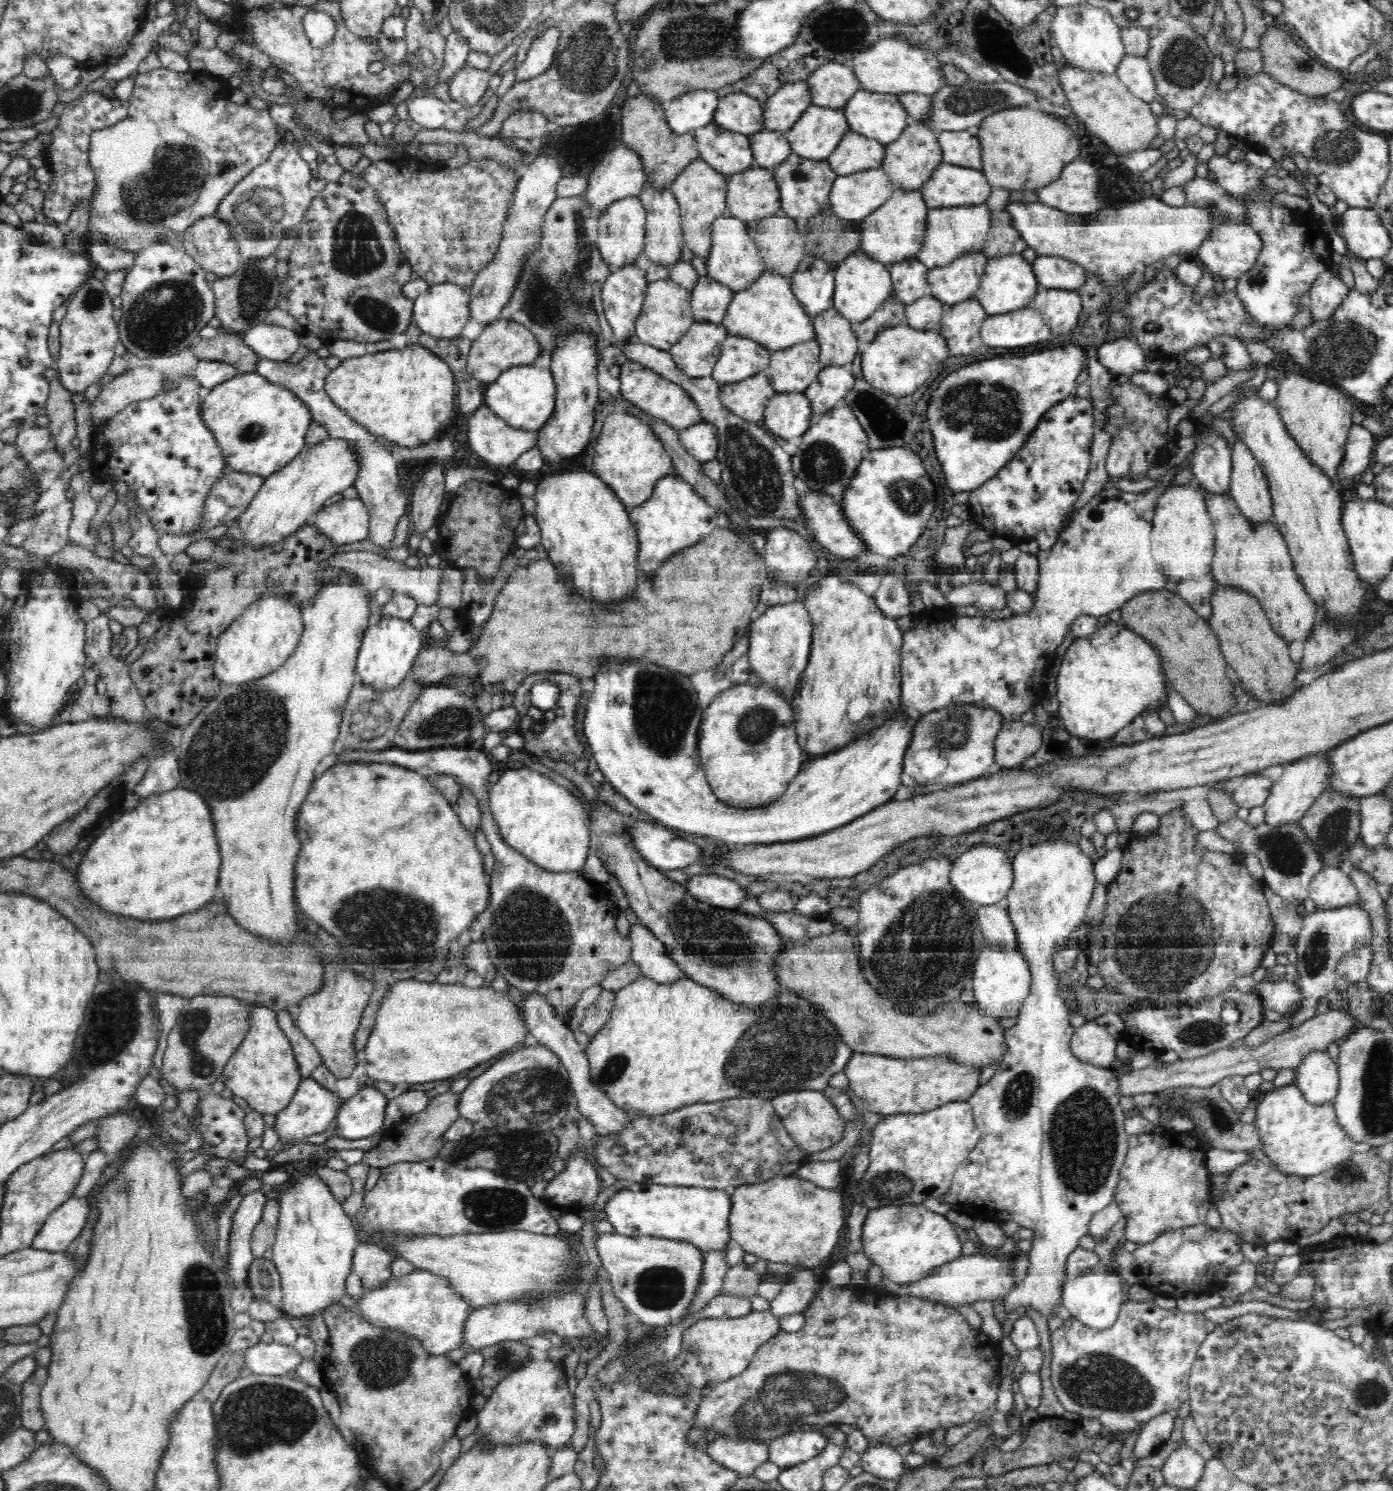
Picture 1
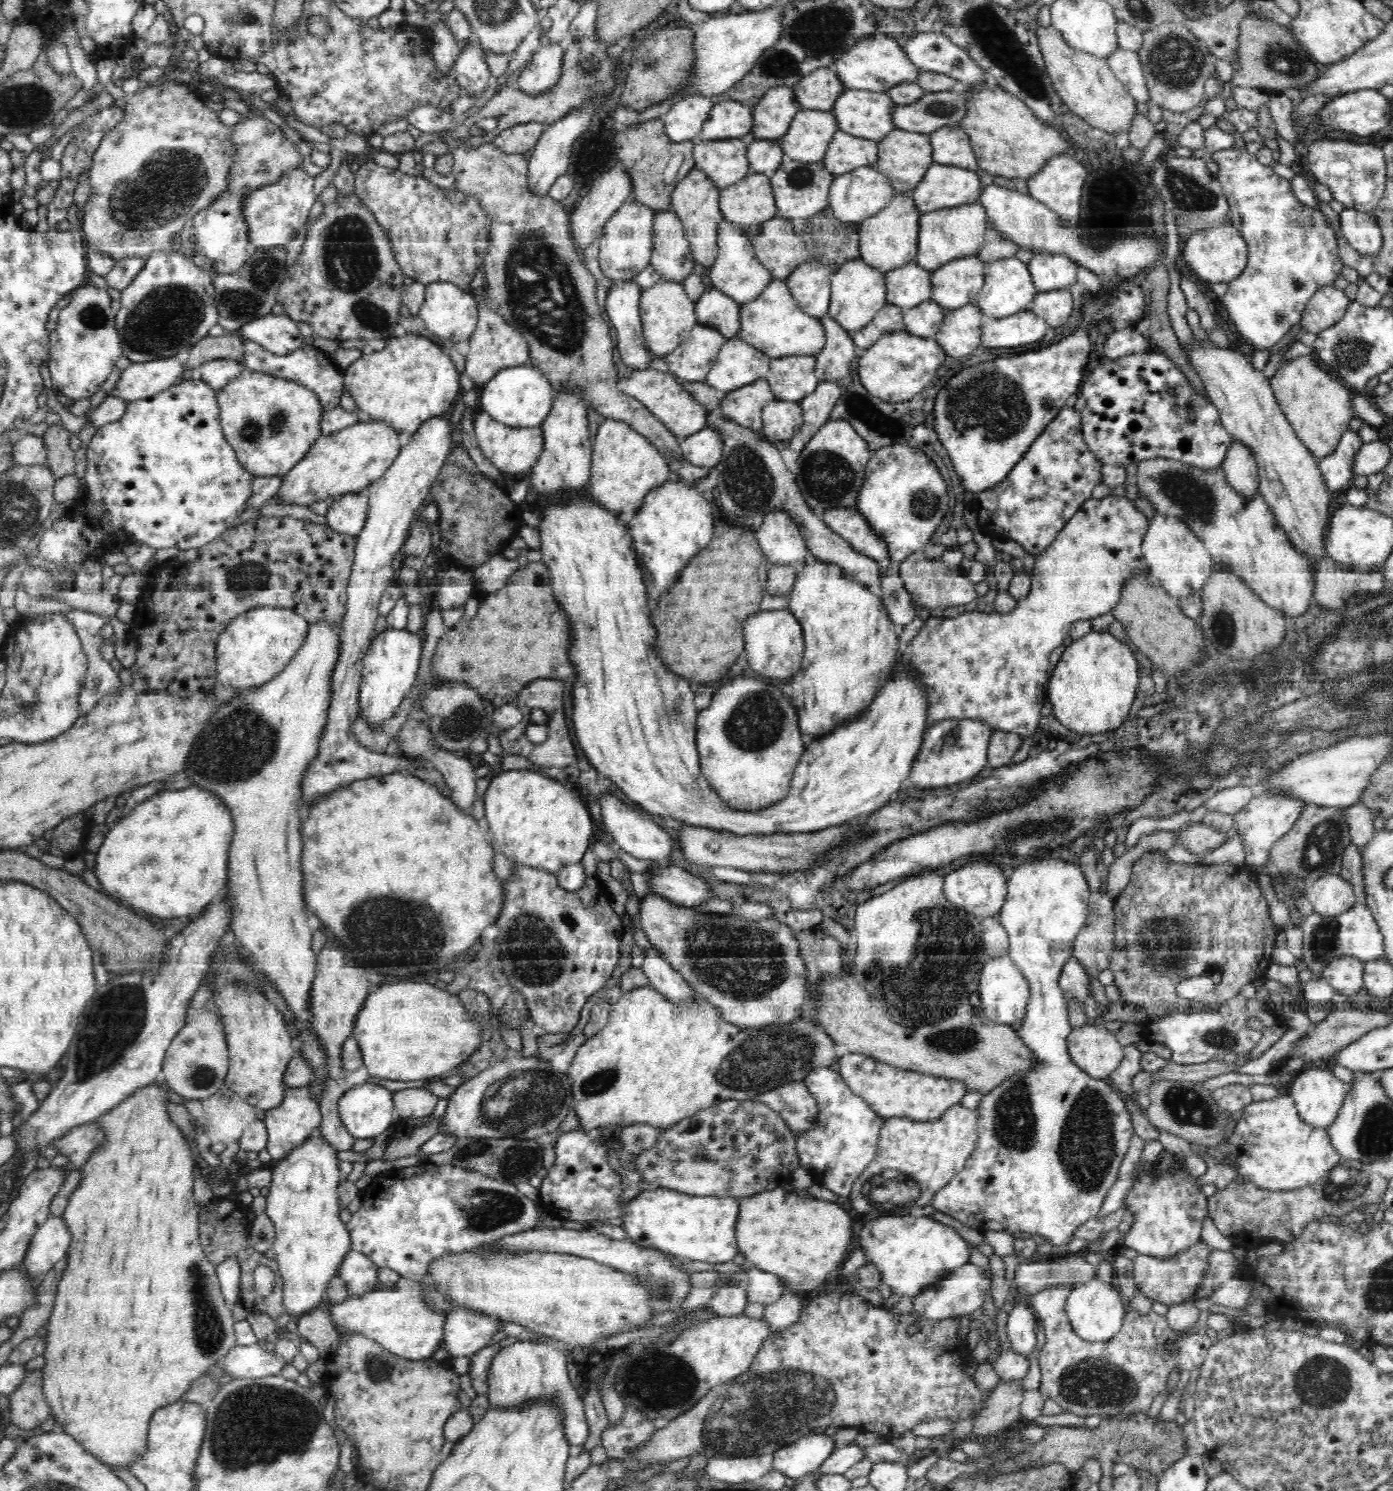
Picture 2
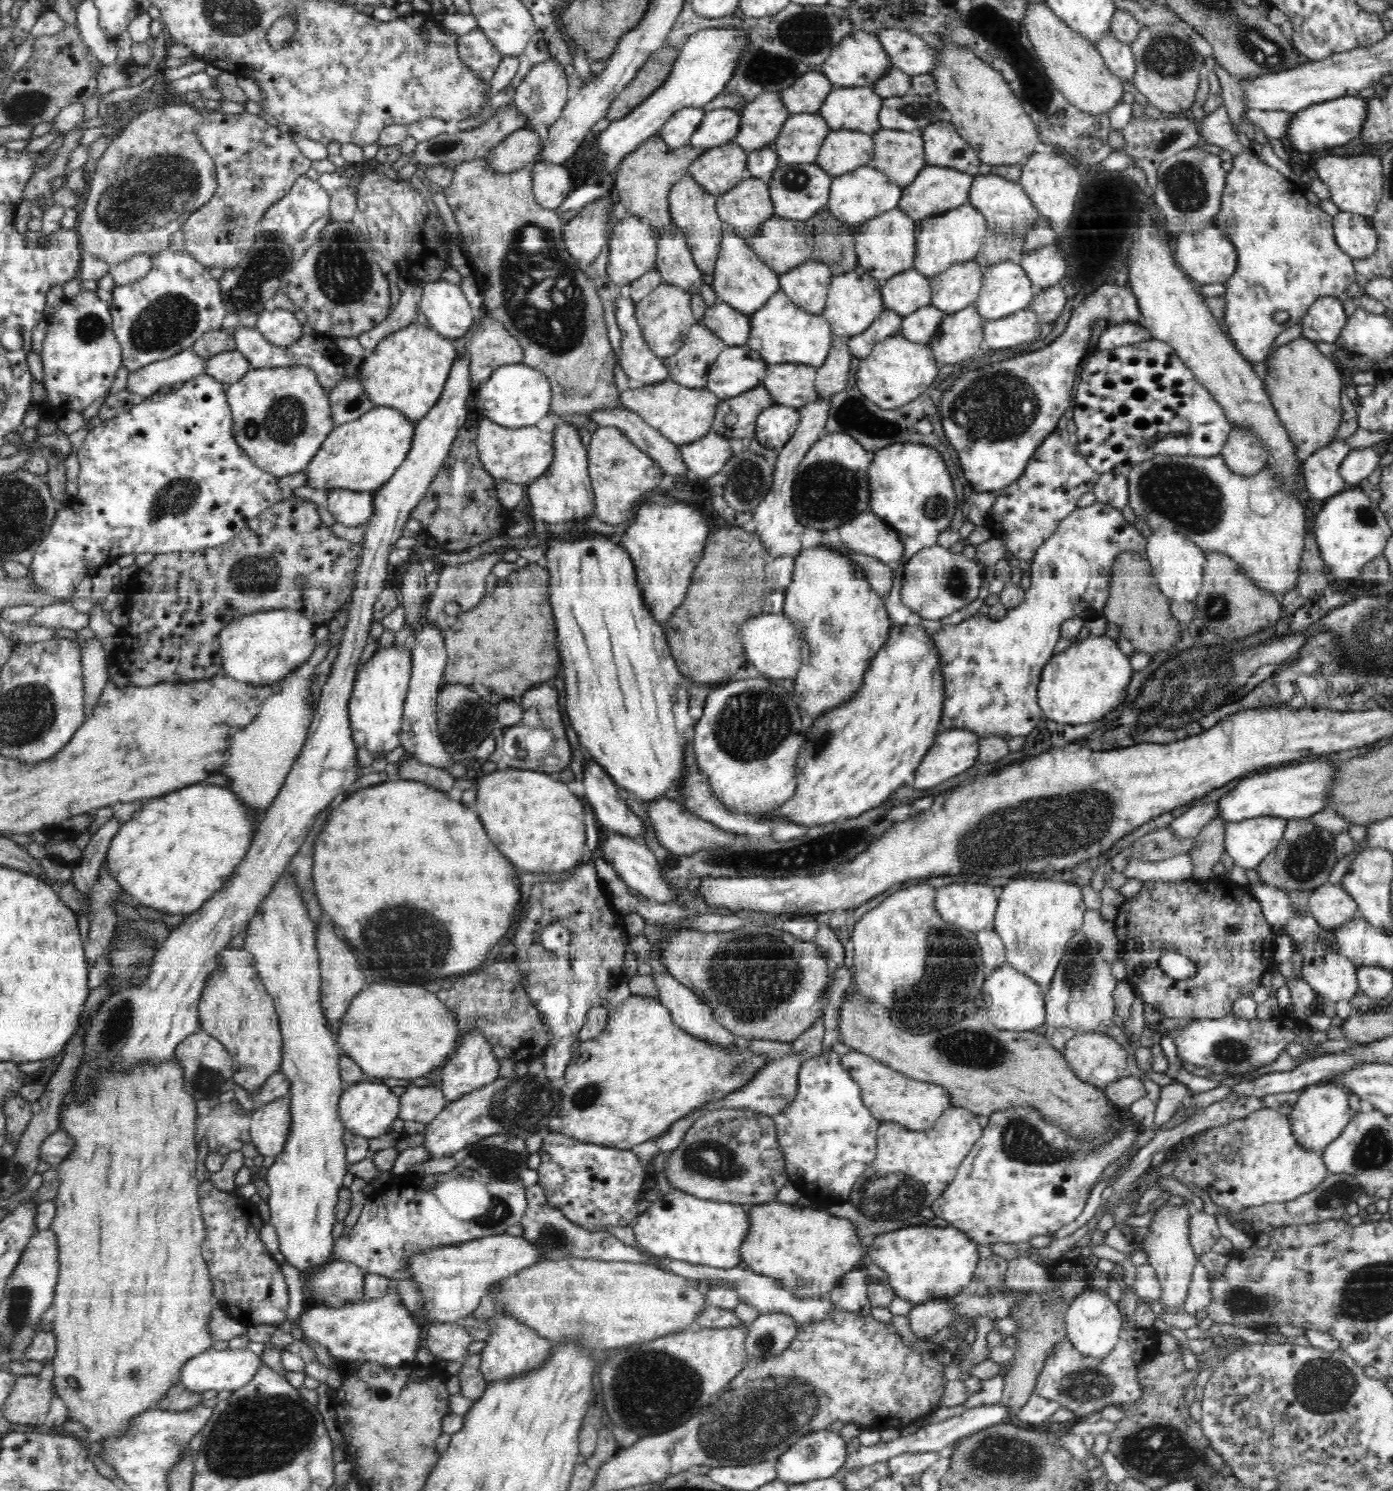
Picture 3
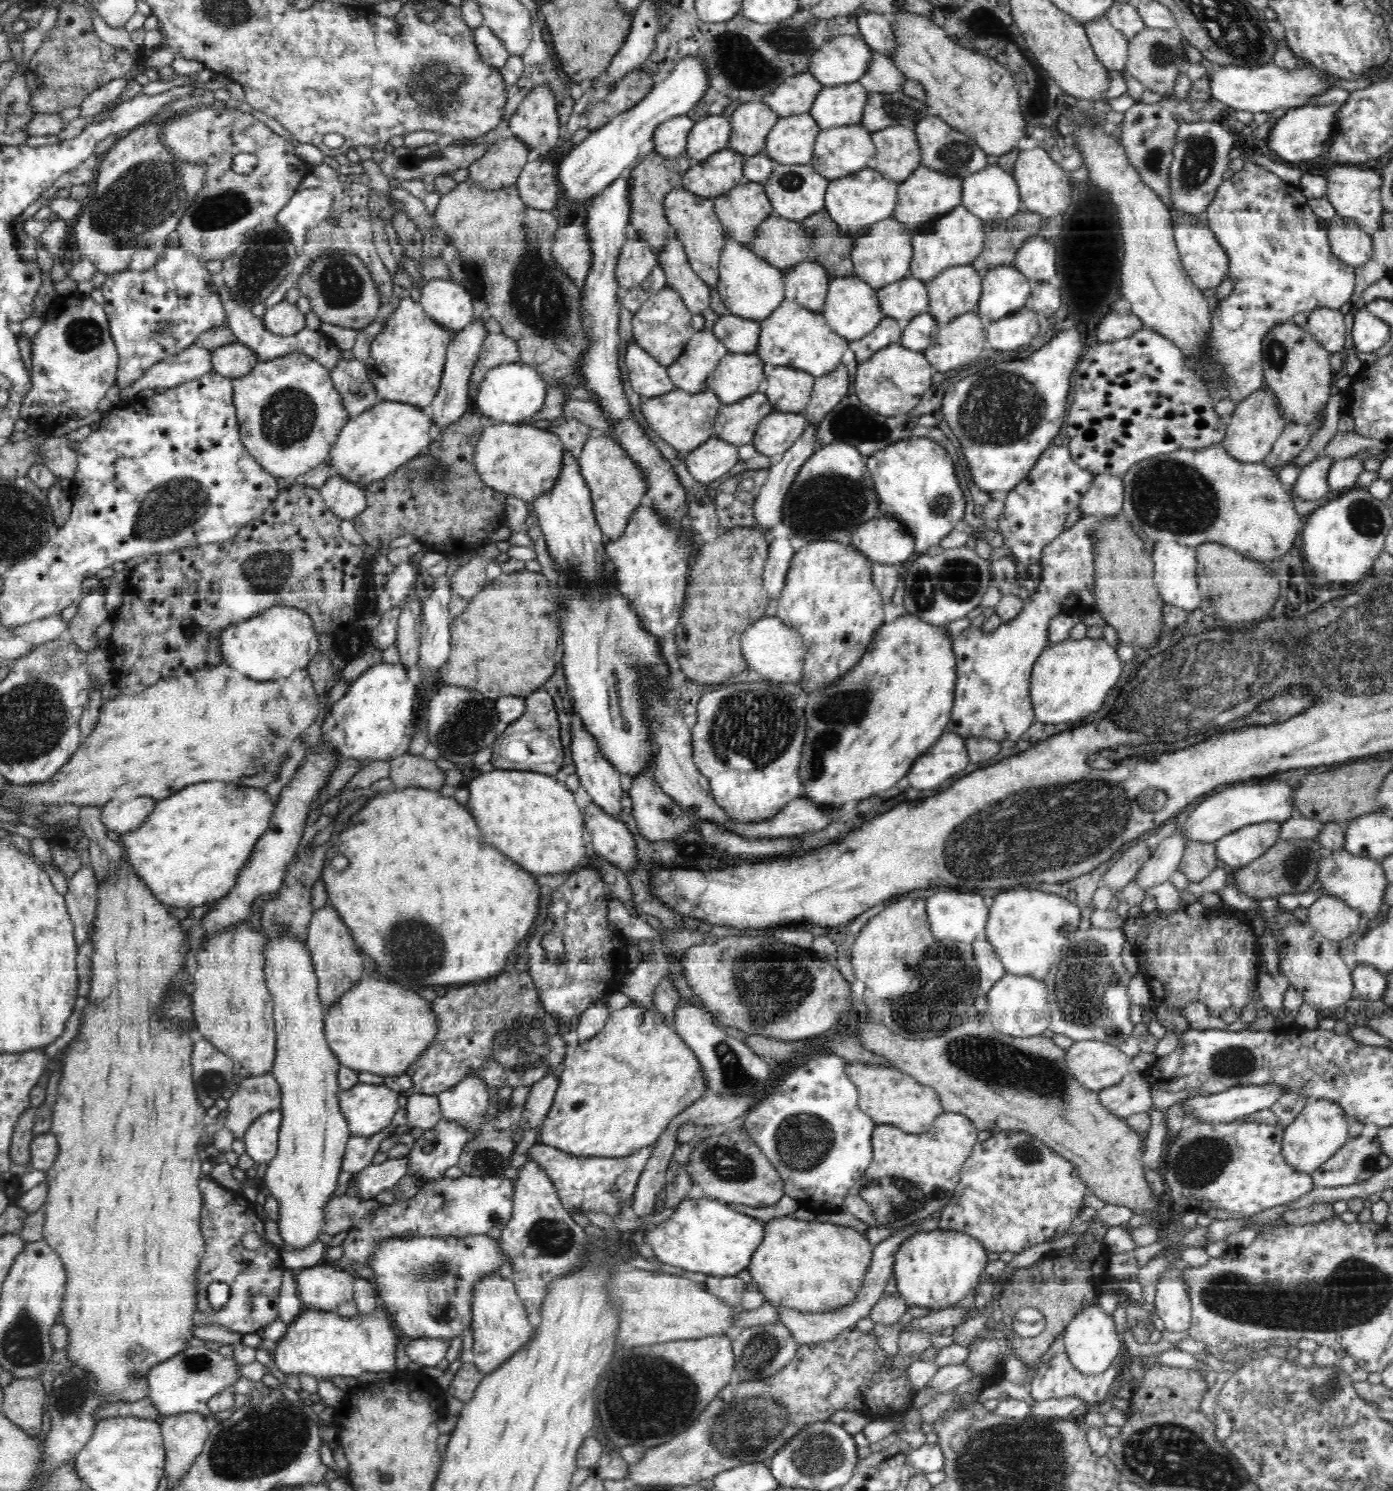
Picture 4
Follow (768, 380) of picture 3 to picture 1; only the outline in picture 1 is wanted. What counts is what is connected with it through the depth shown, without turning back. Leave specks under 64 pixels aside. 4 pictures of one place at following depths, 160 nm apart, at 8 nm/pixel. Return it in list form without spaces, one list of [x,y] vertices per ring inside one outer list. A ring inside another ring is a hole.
[[[815,338],[808,341],[772,352],[765,371],[776,393],[803,393],[820,374],[820,344]]]

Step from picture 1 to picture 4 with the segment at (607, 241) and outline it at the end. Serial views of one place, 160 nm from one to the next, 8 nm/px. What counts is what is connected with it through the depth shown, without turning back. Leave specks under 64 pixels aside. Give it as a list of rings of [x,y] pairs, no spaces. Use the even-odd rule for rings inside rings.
[[[626,238],[616,260],[616,279],[624,289],[641,286],[648,274],[658,265],[658,255],[647,242],[638,238]]]

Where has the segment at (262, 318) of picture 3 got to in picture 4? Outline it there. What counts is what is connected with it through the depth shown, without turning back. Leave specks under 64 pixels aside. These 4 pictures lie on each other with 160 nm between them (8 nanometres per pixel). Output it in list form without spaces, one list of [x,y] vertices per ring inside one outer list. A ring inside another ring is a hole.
[[[284,300],[268,308],[263,320],[266,330],[282,337],[296,334],[306,327],[306,316],[300,312],[297,304]]]

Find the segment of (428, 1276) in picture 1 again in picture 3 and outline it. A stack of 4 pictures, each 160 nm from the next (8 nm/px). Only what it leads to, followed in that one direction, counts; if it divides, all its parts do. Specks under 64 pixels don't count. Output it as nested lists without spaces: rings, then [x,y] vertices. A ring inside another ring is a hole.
[[[394,1288],[380,1298],[347,1302],[342,1308],[330,1308],[322,1302],[314,1303],[306,1313],[300,1315],[297,1326],[304,1338],[324,1346],[340,1365],[363,1360],[396,1366],[404,1360],[412,1360],[422,1340],[422,1326],[402,1306],[402,1300]]]

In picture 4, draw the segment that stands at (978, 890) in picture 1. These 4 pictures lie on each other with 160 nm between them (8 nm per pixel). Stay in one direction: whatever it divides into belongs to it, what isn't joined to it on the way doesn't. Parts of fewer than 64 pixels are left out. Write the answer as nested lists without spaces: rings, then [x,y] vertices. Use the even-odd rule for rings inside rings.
[[[938,892],[926,899],[928,924],[931,926],[933,937],[940,942],[964,942],[972,945],[977,938],[983,937],[985,932],[989,912],[984,902],[985,898],[978,894],[958,894],[958,892]]]

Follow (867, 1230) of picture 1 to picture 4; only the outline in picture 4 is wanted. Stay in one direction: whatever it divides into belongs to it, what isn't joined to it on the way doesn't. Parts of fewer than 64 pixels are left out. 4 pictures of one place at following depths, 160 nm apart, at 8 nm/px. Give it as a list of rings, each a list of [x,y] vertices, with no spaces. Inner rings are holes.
[[[944,1229],[918,1232],[897,1250],[893,1260],[893,1275],[898,1293],[908,1306],[938,1311],[954,1306],[982,1282],[988,1264],[984,1246],[966,1233]]]

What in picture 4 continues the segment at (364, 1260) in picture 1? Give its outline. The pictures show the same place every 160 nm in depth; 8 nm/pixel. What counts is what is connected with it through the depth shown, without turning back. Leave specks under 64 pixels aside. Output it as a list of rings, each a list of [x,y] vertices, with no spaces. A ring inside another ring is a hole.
[[[332,1266],[297,1270],[296,1283],[303,1309],[336,1312],[337,1307],[352,1300],[357,1275]]]

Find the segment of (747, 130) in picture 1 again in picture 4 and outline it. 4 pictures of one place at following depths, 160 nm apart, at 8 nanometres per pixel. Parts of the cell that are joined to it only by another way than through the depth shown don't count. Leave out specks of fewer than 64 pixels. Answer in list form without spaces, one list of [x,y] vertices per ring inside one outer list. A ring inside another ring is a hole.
[[[712,114],[695,121],[688,135],[685,153],[694,163],[703,161],[714,152],[726,149],[730,137],[730,118],[721,114]]]

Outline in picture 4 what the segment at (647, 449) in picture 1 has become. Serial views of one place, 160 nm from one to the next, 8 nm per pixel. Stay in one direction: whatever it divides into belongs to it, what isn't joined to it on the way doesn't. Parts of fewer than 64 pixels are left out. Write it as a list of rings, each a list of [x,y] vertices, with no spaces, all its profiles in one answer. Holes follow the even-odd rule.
[[[608,433],[588,438],[578,458],[580,474],[591,490],[595,519],[604,538],[615,541],[624,532],[631,514],[645,502],[647,475],[619,442]]]

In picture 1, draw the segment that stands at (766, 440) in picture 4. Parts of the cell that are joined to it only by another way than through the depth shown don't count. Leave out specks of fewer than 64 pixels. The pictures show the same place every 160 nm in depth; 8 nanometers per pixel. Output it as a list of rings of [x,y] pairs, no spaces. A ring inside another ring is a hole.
[[[802,392],[775,393],[764,410],[764,424],[770,434],[787,441],[804,435],[815,420],[811,403]]]

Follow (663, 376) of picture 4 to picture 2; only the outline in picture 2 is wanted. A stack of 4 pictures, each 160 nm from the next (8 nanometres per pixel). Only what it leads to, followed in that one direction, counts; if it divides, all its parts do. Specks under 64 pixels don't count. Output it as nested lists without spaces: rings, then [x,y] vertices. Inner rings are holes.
[[[614,281],[609,290],[606,300],[606,311],[610,321],[616,328],[618,345],[615,349],[616,358],[632,370],[644,370],[653,366],[654,356],[649,353],[645,346],[641,317],[640,317],[640,300],[642,298],[642,288],[640,284],[632,281]]]

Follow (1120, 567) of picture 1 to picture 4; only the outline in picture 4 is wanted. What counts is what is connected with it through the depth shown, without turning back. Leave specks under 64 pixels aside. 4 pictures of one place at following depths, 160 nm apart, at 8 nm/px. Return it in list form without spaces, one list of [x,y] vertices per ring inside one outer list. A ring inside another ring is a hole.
[[[1105,515],[1081,516],[1069,529],[1061,531],[1044,546],[1040,556],[1041,581],[1036,590],[1024,599],[1022,610],[1010,622],[1002,623],[992,634],[982,634],[980,628],[968,630],[962,640],[954,642],[956,655],[956,686],[952,716],[947,732],[962,737],[1017,741],[1034,724],[1035,711],[1031,703],[1032,667],[1048,648],[1048,625],[1056,615],[1092,614],[1095,597],[1095,542],[1098,524]]]

